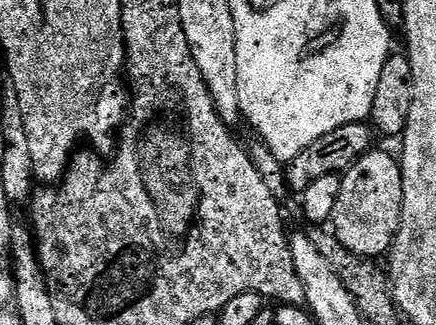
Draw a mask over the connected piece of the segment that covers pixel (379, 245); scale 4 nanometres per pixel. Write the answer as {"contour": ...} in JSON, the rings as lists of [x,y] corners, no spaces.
{"contour":[[[378,148],[362,155],[340,179],[338,204],[334,204],[331,229],[347,250],[364,258],[379,259],[391,251],[402,216],[402,172],[399,161]]]}

